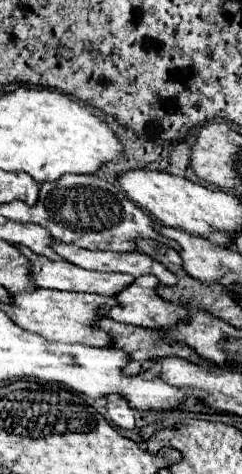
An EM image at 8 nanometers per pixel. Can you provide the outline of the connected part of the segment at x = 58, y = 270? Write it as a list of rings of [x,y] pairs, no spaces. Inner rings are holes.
[[[28,247],[20,249],[30,265],[30,279],[36,287],[60,289],[60,291],[84,291],[98,295],[116,295],[124,287],[128,287],[134,277],[122,273],[98,273],[80,269],[68,261],[52,261],[44,255],[36,255],[28,251]]]

